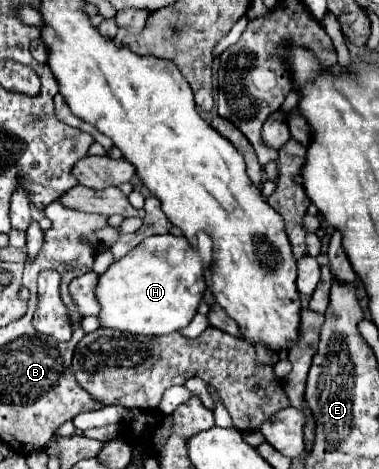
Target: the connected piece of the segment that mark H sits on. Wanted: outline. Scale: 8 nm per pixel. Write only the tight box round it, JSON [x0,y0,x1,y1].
[96,232,212,336]

